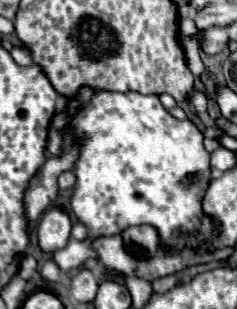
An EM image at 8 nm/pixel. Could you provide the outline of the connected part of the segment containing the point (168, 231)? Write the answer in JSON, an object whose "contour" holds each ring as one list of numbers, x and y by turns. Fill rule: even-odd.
{"contour":[[83,88,81,94,79,94,79,100,83,102,81,112,77,116,73,116,73,118,69,118,65,110,63,112,57,112,55,118,53,118,53,128,63,130,65,126,73,126,75,124,75,128,83,128,83,132,85,132,81,156,79,156,79,160,75,164,75,170,73,170,75,176,77,176,77,182,75,182,75,192,71,196,71,208,75,212,75,216,87,226,89,235,95,237,112,236,119,234,119,228,120,233,122,233,125,228,135,226,135,224,151,224,159,232,160,247,164,252,167,252,169,248,177,248,181,251,189,250,196,254,201,252,201,246,203,244,209,244,209,250,206,252,214,252,216,250,214,245,215,234,217,234,215,232,215,224,209,218,201,216,201,198,203,198,203,192,205,192,205,188,209,184,209,178,207,178,209,176,209,152,203,148,203,134,197,130,197,126,193,122,189,122,189,120,177,120,177,118,173,118,163,108,163,104,159,102,159,98,157,96,151,96,151,94,149,96,143,96,143,94,137,94,137,92,93,92,89,88]]}

